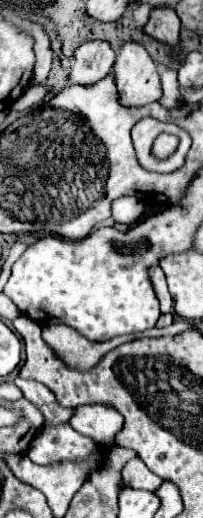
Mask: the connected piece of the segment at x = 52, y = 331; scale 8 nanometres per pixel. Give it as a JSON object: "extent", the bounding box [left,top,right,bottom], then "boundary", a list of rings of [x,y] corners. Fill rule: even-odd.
{"extent":[43,324,133,370],"boundary":[[[45,324],[43,338],[59,358],[63,358],[69,366],[79,370],[93,368],[103,354],[107,354],[123,342],[133,340],[133,336],[119,336],[105,342],[91,342],[85,336],[75,334],[75,330],[67,328],[65,324]]]}

